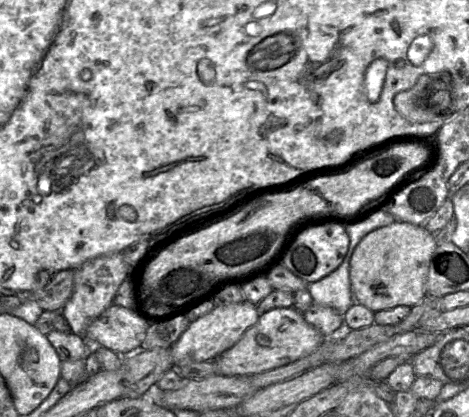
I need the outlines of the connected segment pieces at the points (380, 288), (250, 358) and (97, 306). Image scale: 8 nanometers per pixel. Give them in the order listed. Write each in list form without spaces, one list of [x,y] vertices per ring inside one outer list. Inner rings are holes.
[[[396,221],[370,232],[358,243],[350,260],[354,299],[373,312],[418,305],[427,295],[425,282],[437,246],[435,234],[427,231],[424,225]]]
[[[275,308],[259,316],[241,339],[216,357],[217,375],[248,376],[292,363],[315,351],[325,337],[295,308]]]
[[[117,252],[98,256],[74,269],[73,294],[61,310],[71,332],[81,336],[85,334],[88,325],[113,304],[116,293],[130,274],[131,268],[125,262],[122,252]]]

